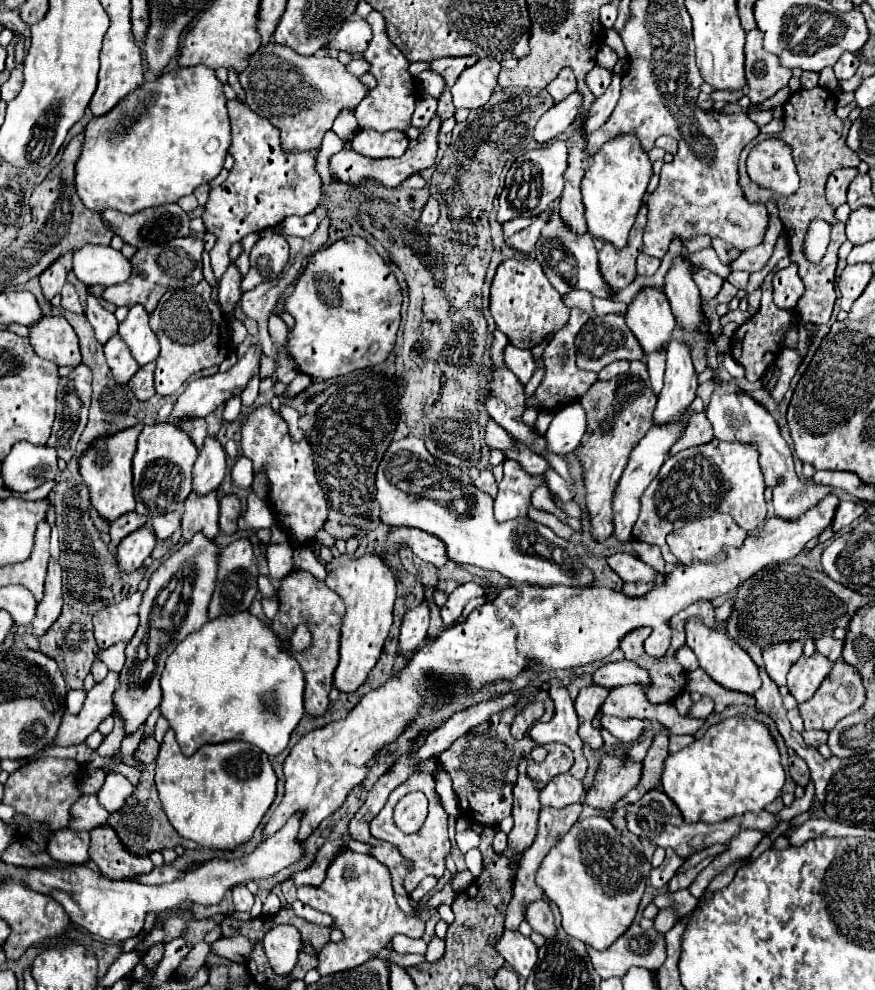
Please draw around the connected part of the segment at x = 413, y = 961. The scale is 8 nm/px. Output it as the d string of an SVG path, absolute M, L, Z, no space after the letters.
M393 952L389 958L387 959L388 962L396 963L397 965L400 965L401 967L411 967L415 966L419 963L422 963L425 961L425 955L424 954L408 954L408 955L400 955L395 952Z

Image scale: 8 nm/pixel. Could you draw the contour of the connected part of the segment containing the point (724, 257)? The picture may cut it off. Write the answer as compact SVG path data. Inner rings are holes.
M712 239L712 247L718 253L722 265L730 265L740 255L740 251L736 247L732 247L732 245L728 245L728 243L720 241L720 239Z

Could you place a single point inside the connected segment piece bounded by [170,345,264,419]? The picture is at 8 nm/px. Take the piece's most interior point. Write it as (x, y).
(202, 396)

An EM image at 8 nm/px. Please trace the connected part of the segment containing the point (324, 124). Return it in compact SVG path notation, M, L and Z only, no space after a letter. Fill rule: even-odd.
M278 43L262 45L260 51L250 55L246 69L238 77L246 91L246 105L280 129L284 151L320 149L322 137L340 109L356 109L368 93L358 77L348 73L338 59L328 55L302 57L290 51L290 47L278 47Z

